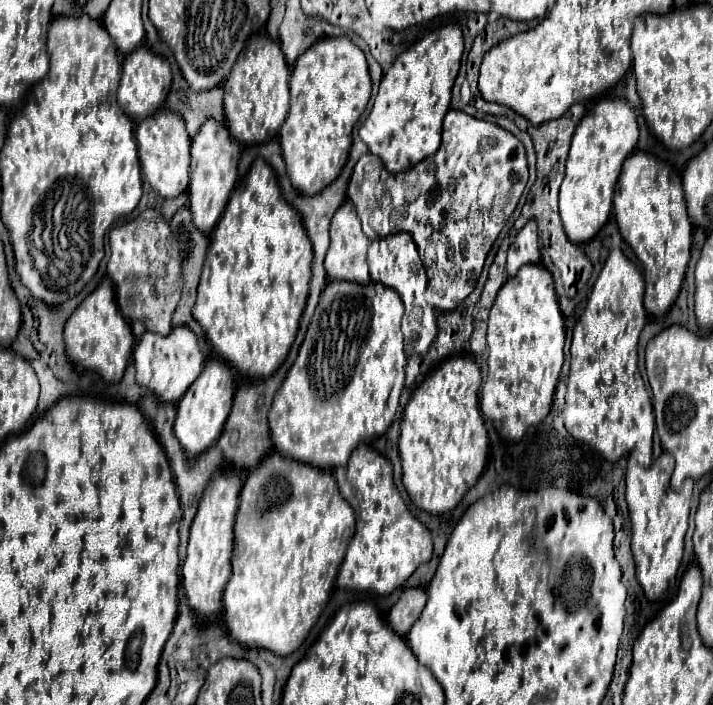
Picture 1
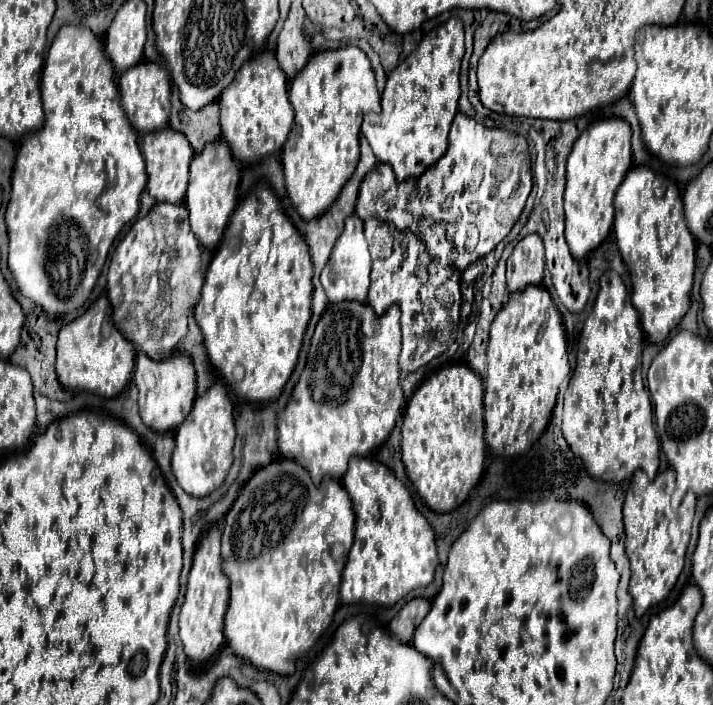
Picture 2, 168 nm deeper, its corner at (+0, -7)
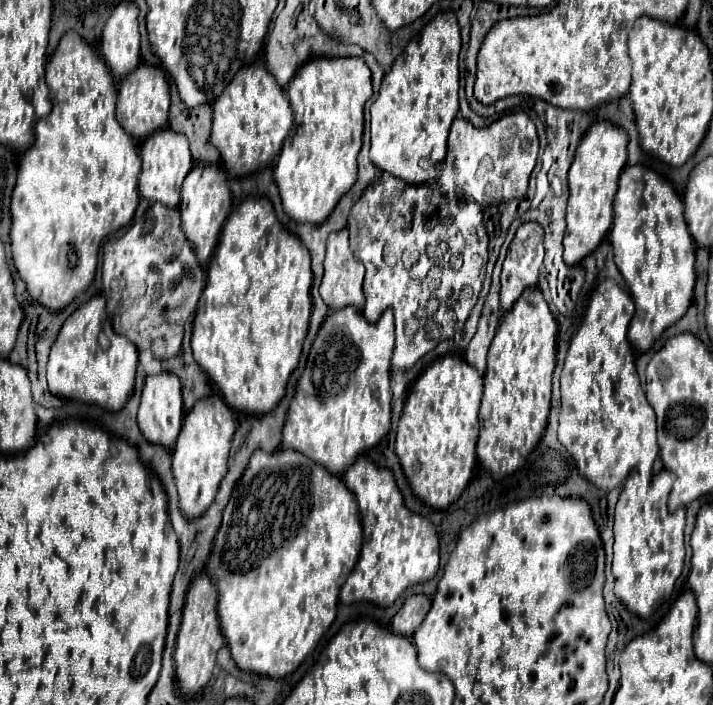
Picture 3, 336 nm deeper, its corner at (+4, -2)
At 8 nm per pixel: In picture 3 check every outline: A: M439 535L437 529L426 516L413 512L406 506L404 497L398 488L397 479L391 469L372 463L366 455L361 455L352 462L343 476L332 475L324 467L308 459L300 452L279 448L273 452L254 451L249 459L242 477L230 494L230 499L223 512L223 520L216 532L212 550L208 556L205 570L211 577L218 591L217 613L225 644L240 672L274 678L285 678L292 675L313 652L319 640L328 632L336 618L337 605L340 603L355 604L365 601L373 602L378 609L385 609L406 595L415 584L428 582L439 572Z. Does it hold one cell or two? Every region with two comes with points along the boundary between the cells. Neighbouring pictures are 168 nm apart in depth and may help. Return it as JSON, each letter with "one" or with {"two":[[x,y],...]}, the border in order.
{"A":{"two":[[342,477],[356,501],[362,542],[355,565],[340,587],[339,601]]}}

